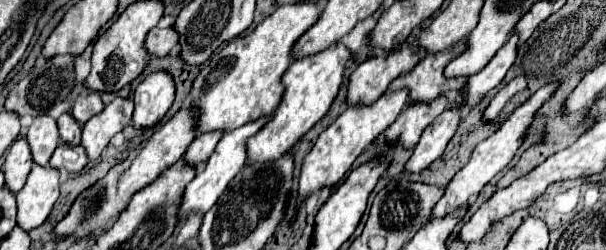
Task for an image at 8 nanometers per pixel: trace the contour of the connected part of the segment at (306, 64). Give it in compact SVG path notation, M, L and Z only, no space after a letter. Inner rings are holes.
M337 42L331 48L315 56L307 56L307 58L291 62L287 72L283 74L285 94L281 98L281 104L273 112L271 120L255 136L247 140L247 164L249 166L275 162L281 156L285 156L327 114L343 82L343 70L345 70L343 60L347 58L349 58L349 48L343 42Z

